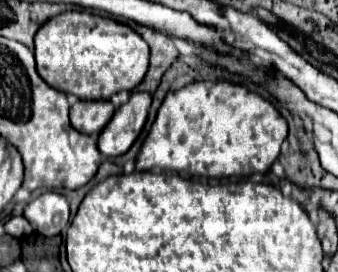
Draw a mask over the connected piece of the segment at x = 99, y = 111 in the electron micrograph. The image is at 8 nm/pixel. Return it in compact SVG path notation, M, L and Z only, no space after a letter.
M78 100L70 108L70 120L72 126L84 134L100 134L108 120L114 114L114 106L108 100Z

